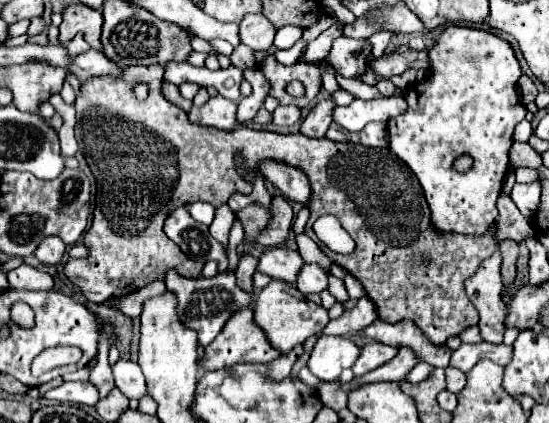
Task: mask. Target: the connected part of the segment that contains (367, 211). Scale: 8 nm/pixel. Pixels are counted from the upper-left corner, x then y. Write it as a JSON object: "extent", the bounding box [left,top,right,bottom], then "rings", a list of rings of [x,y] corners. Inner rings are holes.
{"extent":[65,64,497,344],"rings":[[[153,64],[153,66],[125,66],[125,68],[121,68],[121,74],[119,74],[119,76],[93,76],[91,80],[81,82],[81,88],[79,88],[79,94],[77,94],[77,100],[75,100],[75,110],[77,110],[75,138],[77,138],[77,142],[79,142],[79,148],[81,148],[81,152],[83,152],[83,156],[85,156],[85,160],[87,160],[87,164],[89,164],[93,176],[95,176],[95,180],[97,180],[97,204],[95,204],[93,224],[91,224],[91,228],[87,230],[87,234],[83,236],[83,244],[89,246],[89,256],[83,258],[83,260],[71,260],[71,258],[69,258],[69,262],[65,264],[65,276],[83,292],[83,296],[85,296],[87,300],[103,304],[103,302],[107,302],[107,300],[111,300],[111,298],[123,298],[123,296],[127,296],[127,294],[131,294],[131,292],[135,292],[135,290],[139,290],[139,288],[143,288],[143,286],[155,282],[155,280],[163,280],[163,276],[167,274],[167,270],[177,270],[181,276],[187,276],[187,278],[197,278],[197,276],[201,276],[201,270],[203,270],[205,262],[187,258],[187,256],[179,250],[179,246],[177,246],[175,242],[167,240],[167,236],[165,236],[165,232],[163,232],[163,220],[165,220],[165,216],[167,216],[169,212],[173,212],[175,208],[187,206],[187,204],[197,202],[197,200],[209,202],[209,204],[213,204],[215,208],[219,208],[219,206],[227,204],[229,196],[231,196],[235,190],[239,190],[239,192],[243,192],[243,194],[251,194],[253,186],[251,186],[249,182],[245,182],[245,180],[237,174],[237,170],[235,170],[235,160],[233,160],[233,156],[235,156],[235,152],[241,152],[241,154],[245,156],[247,168],[253,170],[253,172],[257,172],[257,168],[259,168],[259,164],[261,164],[263,158],[271,158],[271,160],[281,160],[281,162],[285,162],[285,164],[293,164],[293,166],[301,168],[301,170],[307,174],[307,178],[309,178],[309,182],[311,182],[311,202],[307,204],[307,208],[311,210],[311,218],[309,218],[306,224],[305,234],[317,242],[323,252],[331,258],[333,264],[345,268],[349,274],[353,274],[353,276],[363,284],[367,296],[369,296],[369,298],[373,300],[373,304],[377,306],[379,318],[381,318],[383,322],[395,324],[395,322],[401,322],[401,320],[413,320],[413,322],[425,332],[425,336],[427,336],[433,344],[445,344],[445,340],[447,340],[449,336],[457,336],[457,334],[463,332],[465,328],[477,326],[477,322],[479,322],[479,312],[477,312],[477,308],[471,304],[471,300],[467,298],[463,282],[465,282],[469,276],[473,276],[475,270],[479,268],[479,264],[495,252],[497,242],[495,242],[495,236],[493,236],[493,228],[491,228],[489,232],[485,232],[483,236],[461,236],[461,234],[443,234],[443,236],[439,236],[439,232],[437,232],[435,226],[431,224],[429,206],[427,206],[427,200],[425,200],[425,196],[423,196],[423,190],[421,190],[419,180],[417,180],[415,174],[407,168],[407,164],[405,164],[403,160],[399,160],[389,148],[369,148],[369,146],[363,146],[363,144],[333,142],[333,140],[327,140],[327,138],[315,140],[315,138],[307,138],[307,136],[303,136],[303,134],[299,134],[299,132],[297,132],[297,134],[277,134],[277,132],[265,132],[265,130],[251,130],[251,128],[247,128],[247,126],[239,126],[239,128],[235,128],[235,132],[223,132],[223,130],[217,130],[217,128],[207,128],[207,126],[191,124],[189,118],[187,118],[187,114],[185,114],[181,108],[177,108],[175,104],[171,104],[171,102],[161,94],[161,86],[163,86],[163,66],[161,66],[161,64]],[[141,82],[149,86],[149,96],[147,96],[145,100],[139,100],[139,98],[135,96],[135,92],[133,92],[133,86],[135,86],[135,84],[141,84]],[[323,214],[333,214],[333,216],[339,218],[341,226],[349,232],[349,236],[351,236],[351,238],[355,240],[355,244],[357,244],[357,248],[353,250],[353,254],[347,254],[347,256],[335,254],[335,252],[329,250],[327,246],[317,238],[315,232],[313,232],[313,222],[315,222],[319,216],[323,216]]]}

